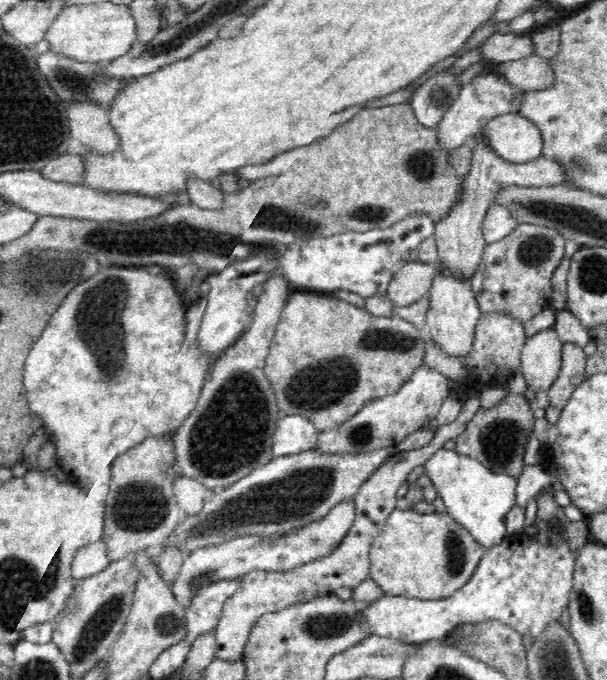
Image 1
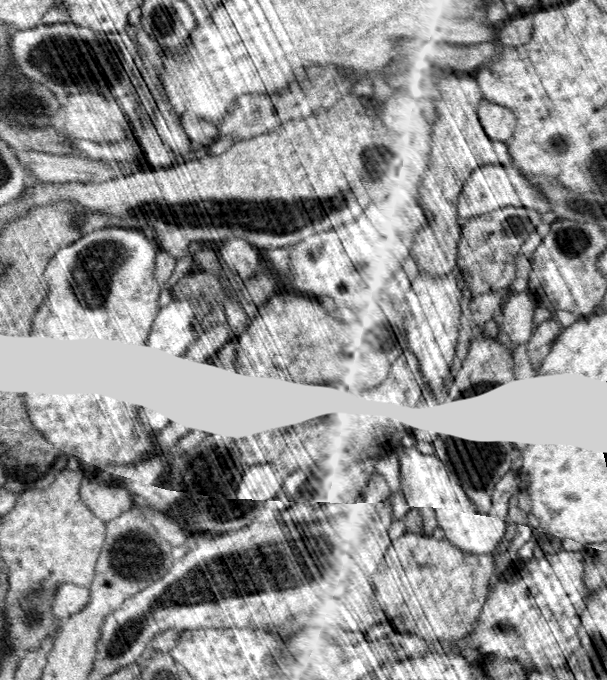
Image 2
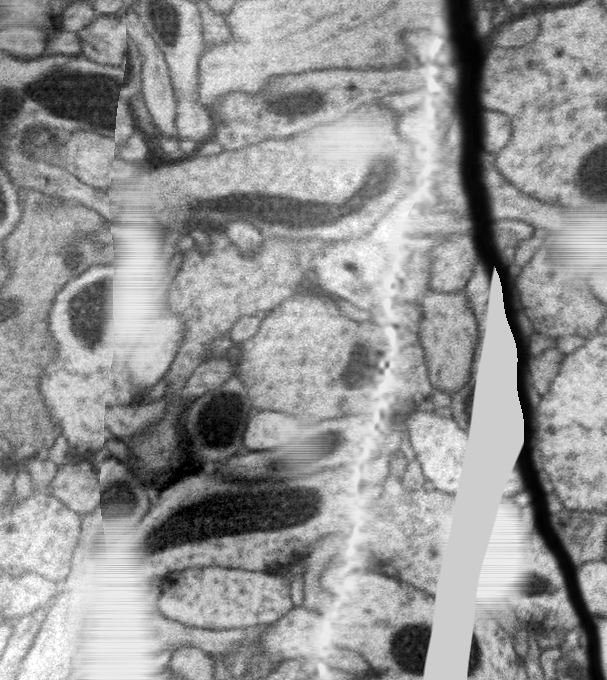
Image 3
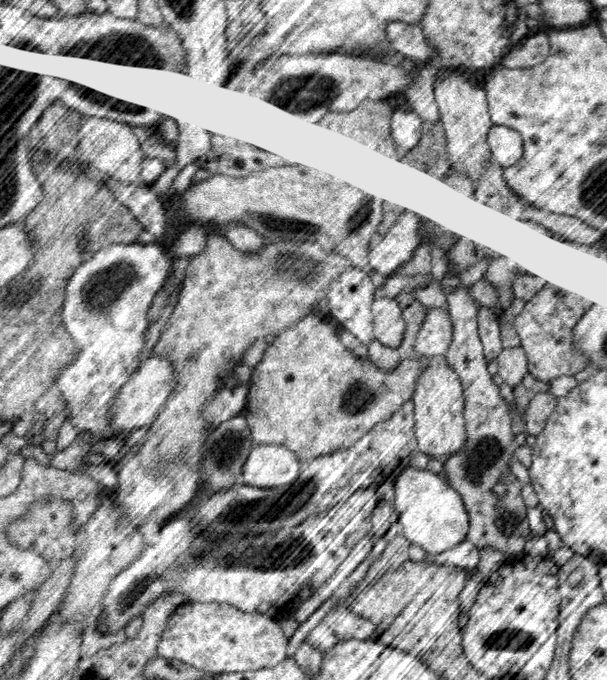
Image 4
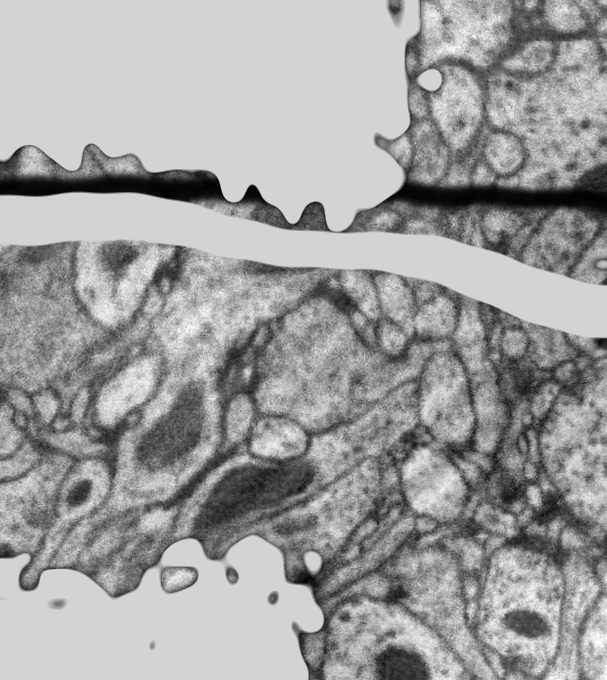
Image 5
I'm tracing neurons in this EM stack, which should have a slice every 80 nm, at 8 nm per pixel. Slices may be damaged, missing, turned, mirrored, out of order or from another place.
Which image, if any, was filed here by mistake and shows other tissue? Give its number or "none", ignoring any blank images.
none

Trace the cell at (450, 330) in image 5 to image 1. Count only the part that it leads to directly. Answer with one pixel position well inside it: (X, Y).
(460, 239)

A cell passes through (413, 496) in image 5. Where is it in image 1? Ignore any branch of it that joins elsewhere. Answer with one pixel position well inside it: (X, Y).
(478, 498)

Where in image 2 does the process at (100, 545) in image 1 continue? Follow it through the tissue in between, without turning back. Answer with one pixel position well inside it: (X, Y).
(71, 599)

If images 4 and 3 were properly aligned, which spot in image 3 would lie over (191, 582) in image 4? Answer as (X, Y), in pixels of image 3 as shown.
(192, 544)

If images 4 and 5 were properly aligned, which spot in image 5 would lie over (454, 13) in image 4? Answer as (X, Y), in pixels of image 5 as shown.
(453, 6)

